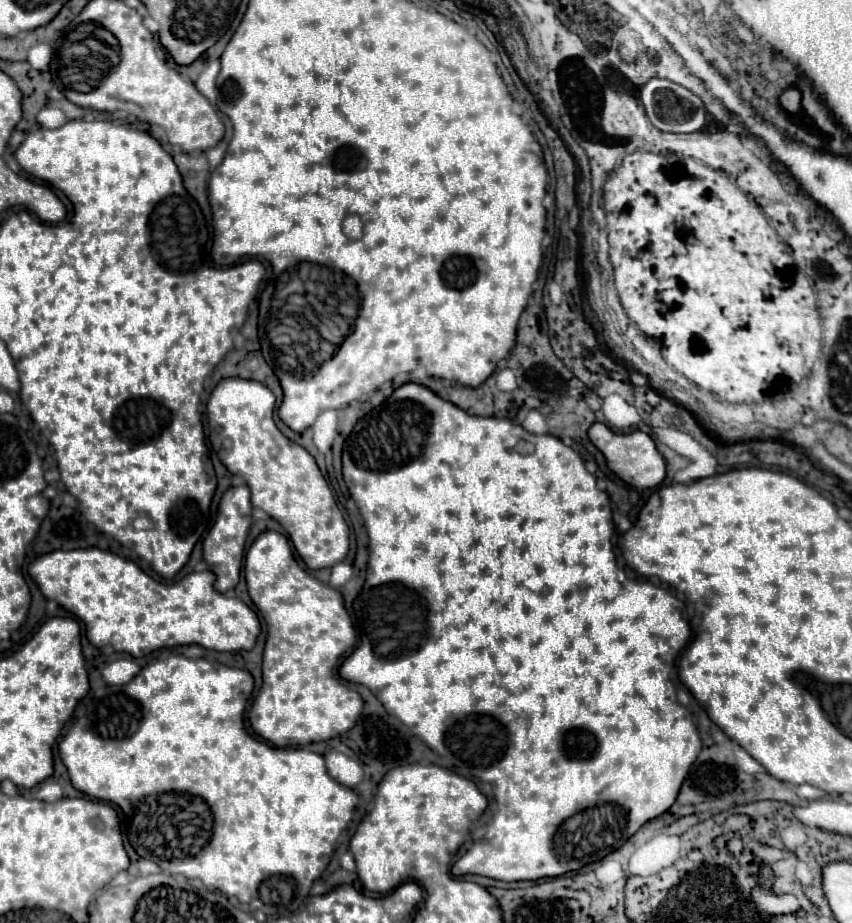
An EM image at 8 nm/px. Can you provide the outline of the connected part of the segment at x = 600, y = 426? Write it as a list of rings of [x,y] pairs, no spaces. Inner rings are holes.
[[[594,423],[588,429],[588,437],[590,441],[602,451],[608,469],[618,475],[624,483],[638,487],[638,489],[648,489],[648,487],[656,487],[662,483],[664,475],[666,475],[666,463],[662,459],[662,455],[656,451],[654,441],[650,439],[650,435],[642,433],[642,431],[632,431],[628,435],[624,433],[614,433],[610,427],[606,427],[604,423]]]

